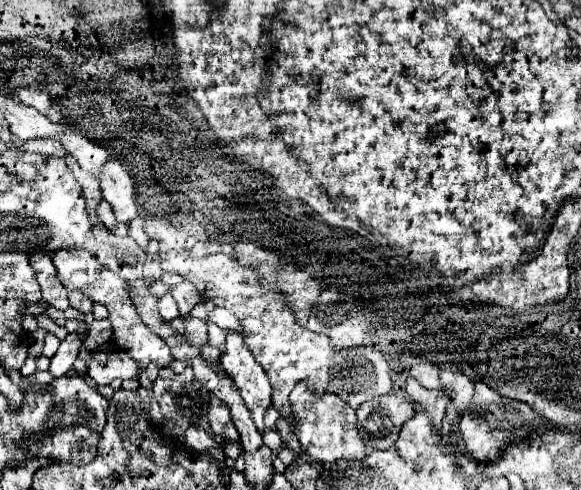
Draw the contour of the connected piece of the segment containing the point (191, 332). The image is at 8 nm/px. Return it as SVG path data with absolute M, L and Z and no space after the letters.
M174 319L172 325L174 325L174 329L176 329L180 335L188 337L188 341L194 343L196 347L200 347L200 345L208 339L208 335L206 335L206 333L208 333L208 327L206 327L206 323L200 321L200 319L190 319L190 321Z

